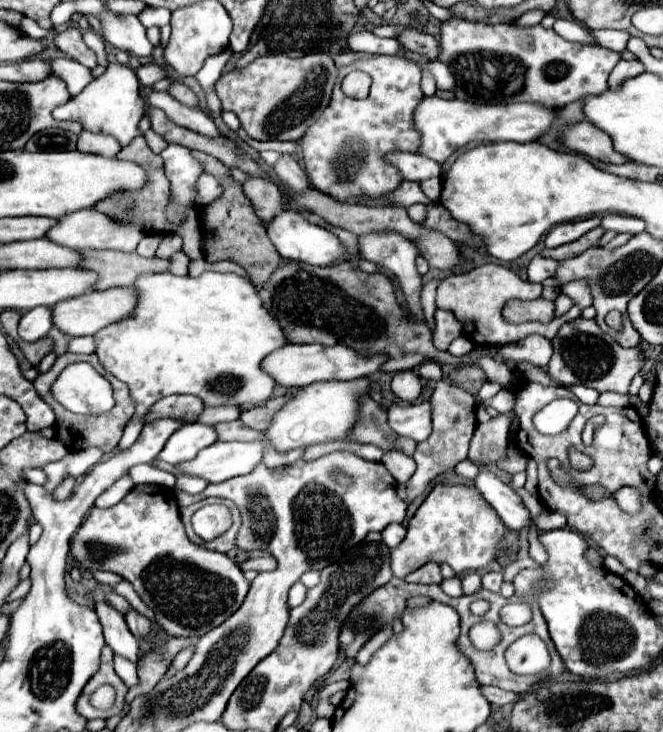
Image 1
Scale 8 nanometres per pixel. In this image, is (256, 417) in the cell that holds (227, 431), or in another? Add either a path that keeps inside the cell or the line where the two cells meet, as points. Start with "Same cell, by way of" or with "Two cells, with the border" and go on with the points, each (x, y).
Two cells, with the border (239, 419), (247, 428), (252, 428), (253, 430), (263, 432)

